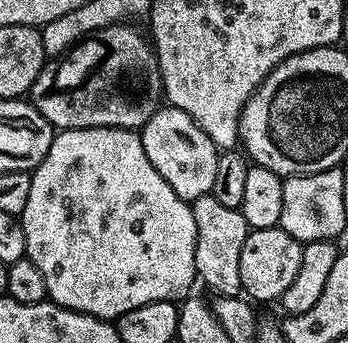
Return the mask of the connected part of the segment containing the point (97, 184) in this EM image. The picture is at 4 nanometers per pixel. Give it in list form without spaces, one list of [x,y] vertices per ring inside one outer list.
[[[86,127],[85,129],[61,129],[53,136],[50,151],[46,151],[46,159],[37,169],[31,170],[30,195],[26,198],[26,207],[20,212],[22,231],[26,235],[26,256],[34,267],[38,267],[42,280],[46,282],[48,300],[64,309],[72,309],[89,317],[99,317],[109,323],[117,317],[126,315],[126,311],[134,311],[134,307],[146,307],[146,303],[159,301],[179,302],[193,292],[192,284],[197,284],[196,264],[194,263],[194,247],[196,246],[196,228],[192,206],[174,195],[174,187],[154,171],[154,163],[146,159],[146,147],[142,147],[142,139],[135,129],[119,129],[118,127]]]

